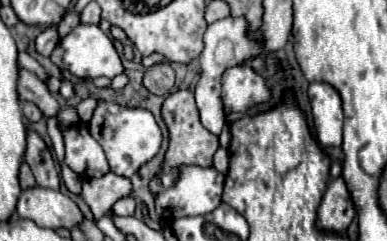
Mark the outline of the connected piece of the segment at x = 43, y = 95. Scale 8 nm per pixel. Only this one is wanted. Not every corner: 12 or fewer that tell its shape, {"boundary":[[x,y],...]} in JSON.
{"boundary":[[19,68],[19,100],[37,104],[45,116],[59,110],[57,98],[33,72]]}

